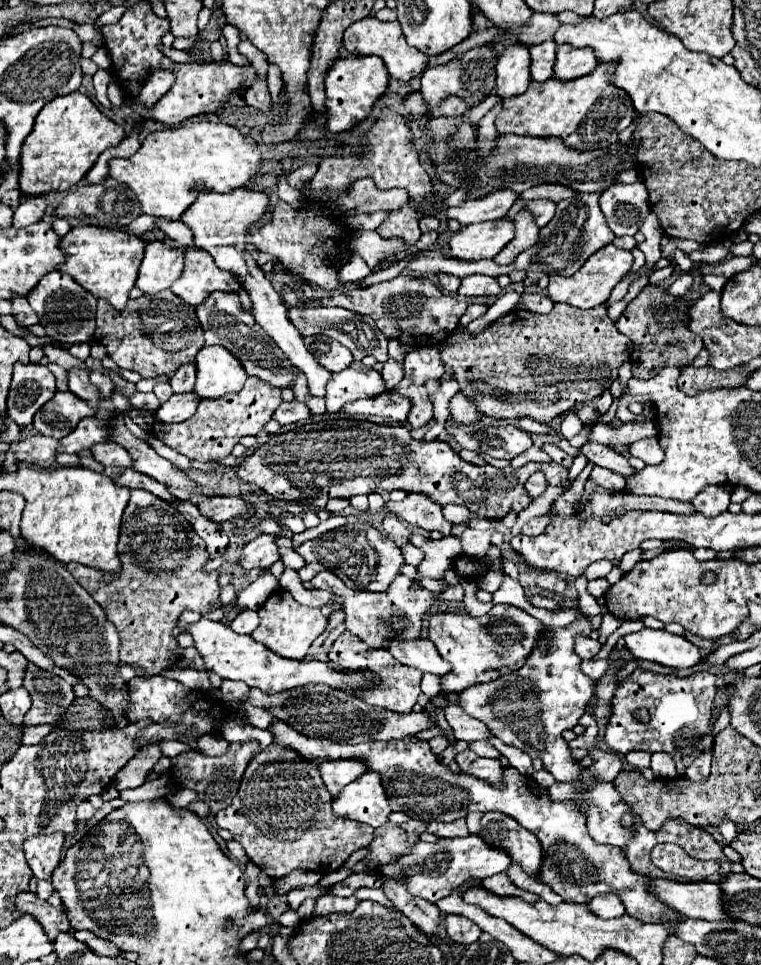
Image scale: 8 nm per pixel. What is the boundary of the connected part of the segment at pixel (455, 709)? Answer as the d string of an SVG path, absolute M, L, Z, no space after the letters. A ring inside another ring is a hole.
M442 692L442 696L446 696L446 700L450 700L450 704L446 704L446 720L452 726L452 732L456 736L456 740L466 740L466 742L474 742L474 740L488 740L492 734L486 728L486 724L482 724L480 720L468 716L466 712L462 712L462 708L458 706L458 694L454 692Z

